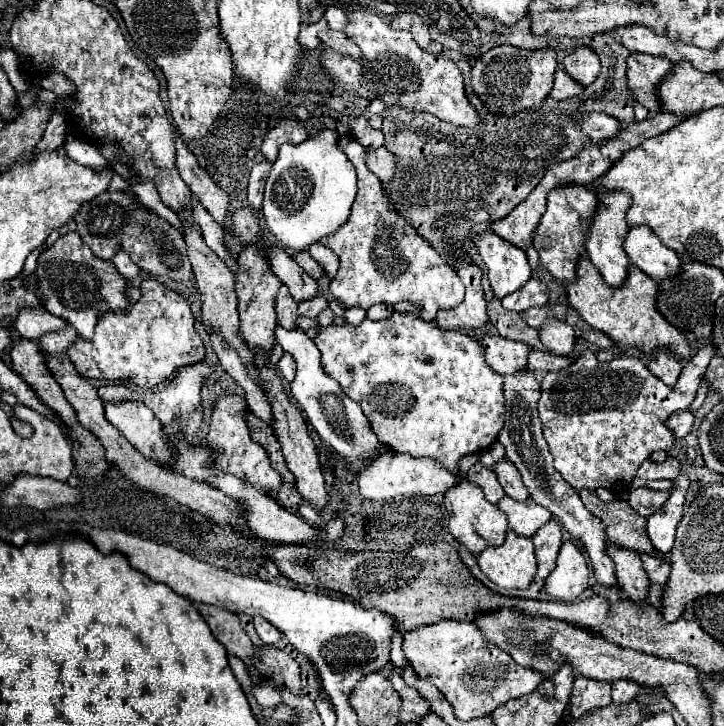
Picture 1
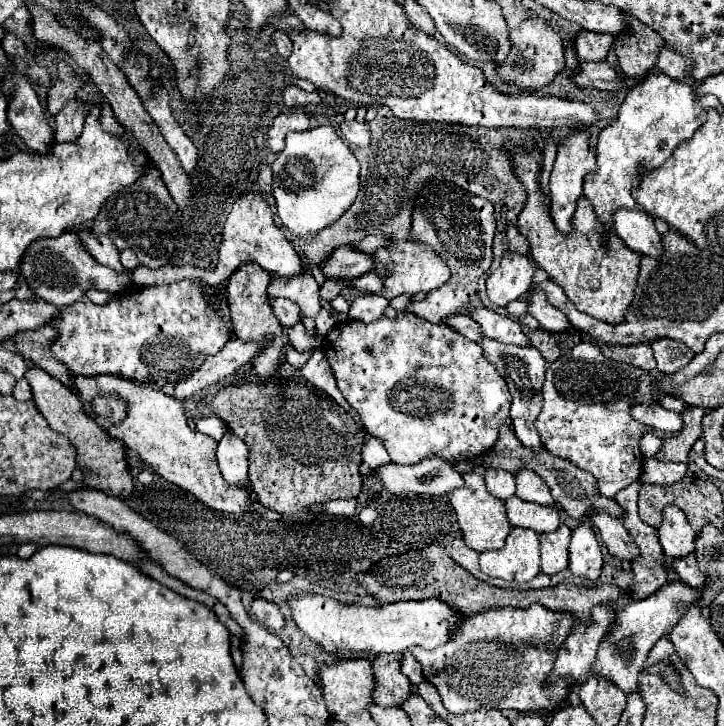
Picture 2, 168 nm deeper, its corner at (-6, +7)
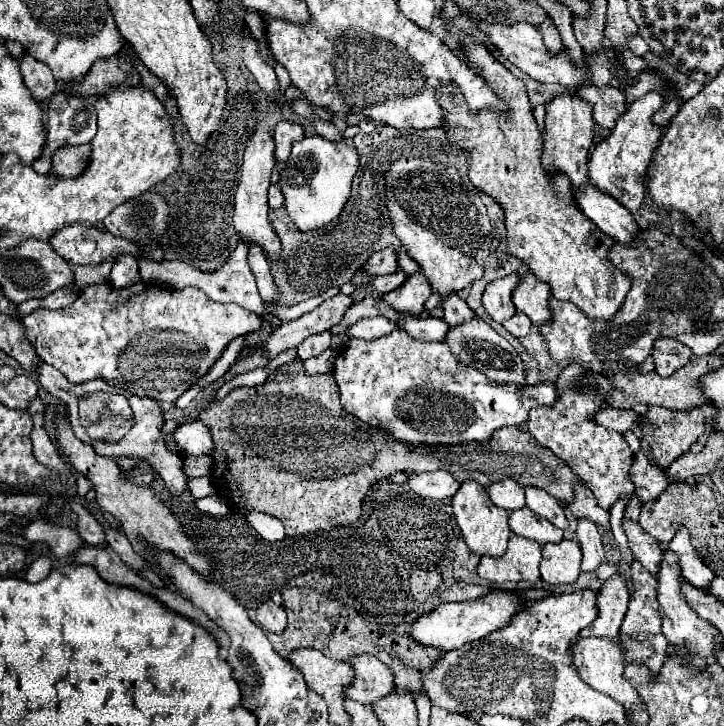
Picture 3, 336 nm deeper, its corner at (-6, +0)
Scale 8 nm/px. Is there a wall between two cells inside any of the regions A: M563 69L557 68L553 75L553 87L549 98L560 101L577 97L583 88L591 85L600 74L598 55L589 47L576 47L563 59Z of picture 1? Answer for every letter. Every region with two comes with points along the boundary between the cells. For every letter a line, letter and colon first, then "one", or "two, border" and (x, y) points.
A: two, border (562, 70), (565, 70), (583, 87)

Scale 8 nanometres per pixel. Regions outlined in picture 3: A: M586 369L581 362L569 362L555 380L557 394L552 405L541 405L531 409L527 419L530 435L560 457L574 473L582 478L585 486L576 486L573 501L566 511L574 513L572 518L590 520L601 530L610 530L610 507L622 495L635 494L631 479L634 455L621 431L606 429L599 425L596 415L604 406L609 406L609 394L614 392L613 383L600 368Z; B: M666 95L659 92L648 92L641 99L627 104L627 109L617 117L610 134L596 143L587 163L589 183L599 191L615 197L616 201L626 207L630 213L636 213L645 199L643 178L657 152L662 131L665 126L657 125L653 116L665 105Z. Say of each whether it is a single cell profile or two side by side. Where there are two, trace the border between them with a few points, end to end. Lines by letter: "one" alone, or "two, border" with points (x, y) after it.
A: two, border (585, 486), (595, 500), (608, 510)
B: one

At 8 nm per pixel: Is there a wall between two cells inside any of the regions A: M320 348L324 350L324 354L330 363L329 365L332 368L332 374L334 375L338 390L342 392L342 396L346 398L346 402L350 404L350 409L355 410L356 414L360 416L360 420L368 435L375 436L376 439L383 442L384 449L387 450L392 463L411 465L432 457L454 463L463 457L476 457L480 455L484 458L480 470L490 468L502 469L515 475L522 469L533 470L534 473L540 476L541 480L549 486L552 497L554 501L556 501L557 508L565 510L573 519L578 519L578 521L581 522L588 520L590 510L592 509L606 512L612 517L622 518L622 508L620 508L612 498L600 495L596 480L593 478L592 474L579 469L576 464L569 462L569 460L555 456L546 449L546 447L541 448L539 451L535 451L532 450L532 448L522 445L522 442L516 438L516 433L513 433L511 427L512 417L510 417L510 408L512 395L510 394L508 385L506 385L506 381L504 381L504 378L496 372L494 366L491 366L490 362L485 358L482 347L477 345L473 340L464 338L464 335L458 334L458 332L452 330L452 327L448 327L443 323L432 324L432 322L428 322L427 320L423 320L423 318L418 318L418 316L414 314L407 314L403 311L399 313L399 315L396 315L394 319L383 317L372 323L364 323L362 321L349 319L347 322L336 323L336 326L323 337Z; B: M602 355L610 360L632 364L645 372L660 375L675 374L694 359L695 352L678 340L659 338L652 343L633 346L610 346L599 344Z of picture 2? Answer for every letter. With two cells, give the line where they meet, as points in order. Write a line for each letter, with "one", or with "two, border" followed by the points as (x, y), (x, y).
A: two, border (510, 425), (503, 424), (498, 429), (498, 436), (493, 444), (478, 454)
B: two, border (651, 343), (650, 346), (657, 371)

